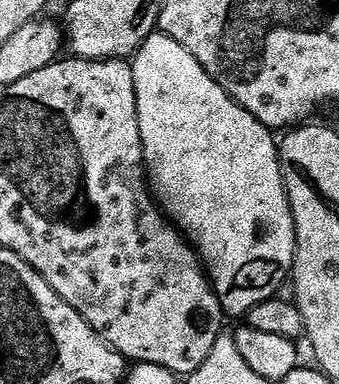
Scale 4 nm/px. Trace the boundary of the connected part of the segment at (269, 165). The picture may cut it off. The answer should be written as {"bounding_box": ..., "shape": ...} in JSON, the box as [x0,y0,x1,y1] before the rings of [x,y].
{"bounding_box":[133,32,295,319],"shape":[[[156,32],[143,41],[143,47],[133,58],[133,80],[137,88],[137,116],[141,128],[141,144],[143,145],[143,160],[149,179],[153,197],[161,207],[164,215],[177,227],[180,234],[191,243],[197,251],[205,273],[210,281],[211,289],[223,306],[224,315],[242,319],[257,304],[276,297],[280,293],[283,281],[288,281],[295,264],[295,221],[291,215],[291,205],[287,199],[287,189],[283,183],[283,173],[279,163],[279,147],[277,138],[265,124],[258,122],[243,106],[237,105],[214,80],[207,75],[205,68],[197,64],[197,60],[177,40],[167,34]]]}

